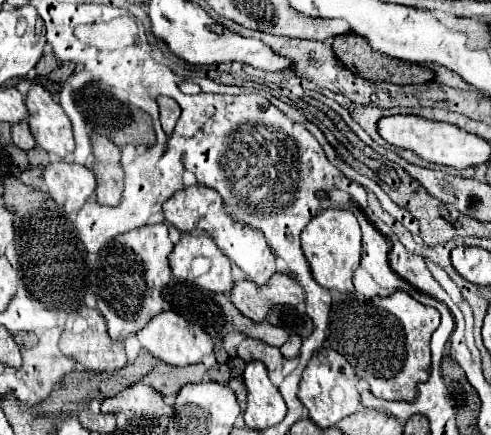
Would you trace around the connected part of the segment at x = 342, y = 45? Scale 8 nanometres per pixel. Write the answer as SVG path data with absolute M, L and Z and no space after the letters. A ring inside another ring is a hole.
M346 33L346 35L338 35L334 37L334 45L332 45L336 57L344 63L346 69L350 69L354 75L364 77L368 81L388 81L388 83L398 83L398 85L420 85L420 83L428 83L432 79L432 71L426 67L420 67L416 63L406 63L402 59L394 59L388 55L382 55L378 51L372 51L370 45L354 35L354 33Z

